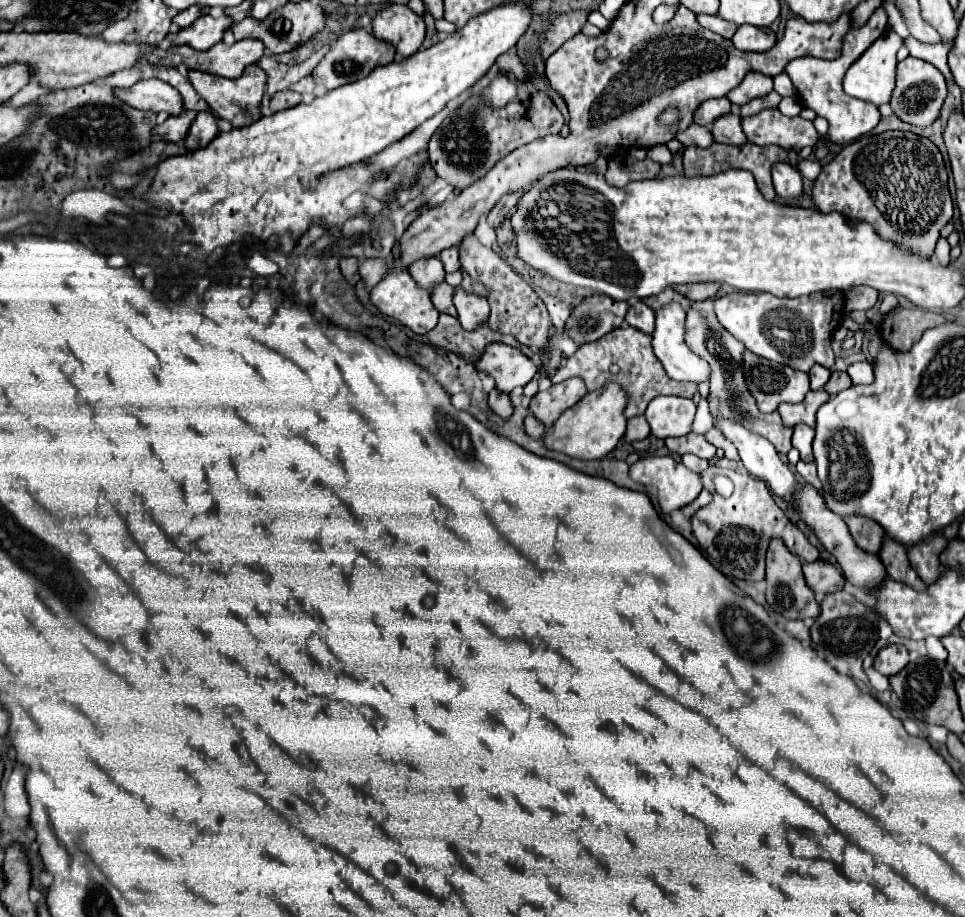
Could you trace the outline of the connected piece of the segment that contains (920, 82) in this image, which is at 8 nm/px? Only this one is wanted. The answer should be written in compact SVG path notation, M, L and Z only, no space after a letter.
M906 57L904 61L898 63L896 89L894 89L894 95L890 101L896 117L900 117L902 121L906 121L910 125L926 127L938 119L944 99L946 99L944 75L932 63L928 63L924 59L916 59L916 57Z

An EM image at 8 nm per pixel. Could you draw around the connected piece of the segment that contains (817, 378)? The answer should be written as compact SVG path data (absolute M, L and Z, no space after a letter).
M814 365L808 375L810 375L810 389L816 391L816 389L822 389L826 385L826 381L830 379L830 369L826 369L822 365Z

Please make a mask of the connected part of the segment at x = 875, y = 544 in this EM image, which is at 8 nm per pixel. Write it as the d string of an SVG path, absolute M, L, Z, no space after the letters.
M854 515L854 517L844 517L846 525L850 527L850 533L854 537L854 541L868 553L878 553L880 551L880 543L882 543L882 537L884 537L884 529L868 519L868 517L860 517L860 515Z

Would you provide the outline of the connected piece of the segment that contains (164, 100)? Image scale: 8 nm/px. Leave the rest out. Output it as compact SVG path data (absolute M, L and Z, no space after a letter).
M144 79L128 89L114 89L114 93L120 101L140 111L166 111L168 115L180 115L184 111L180 93L160 79Z

